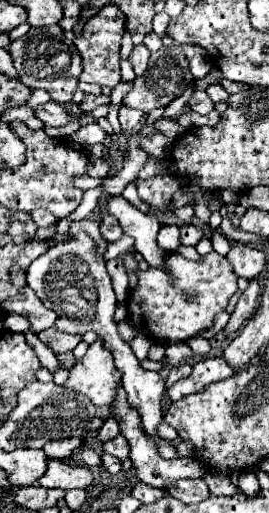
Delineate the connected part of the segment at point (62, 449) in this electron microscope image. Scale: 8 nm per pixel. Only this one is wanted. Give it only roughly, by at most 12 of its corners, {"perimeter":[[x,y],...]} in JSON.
{"perimeter":[[84,439],[46,443],[50,459],[68,459]]}

